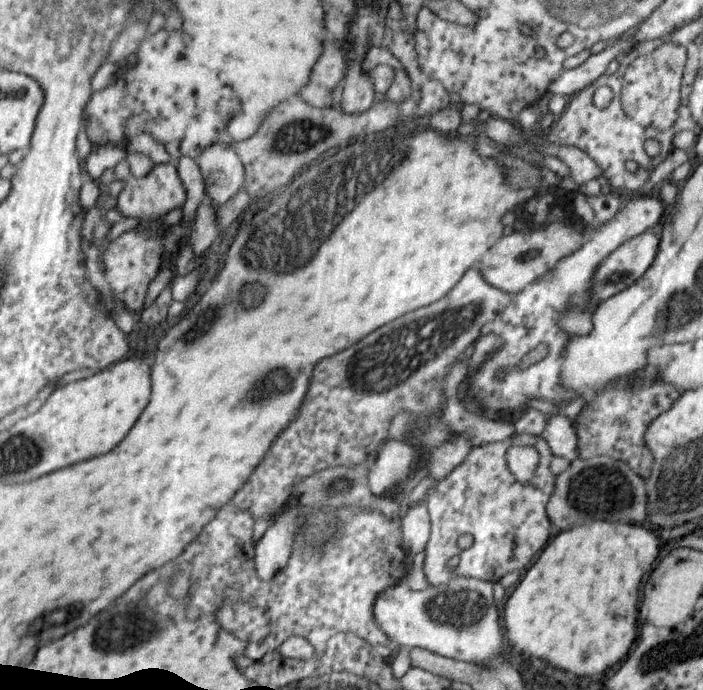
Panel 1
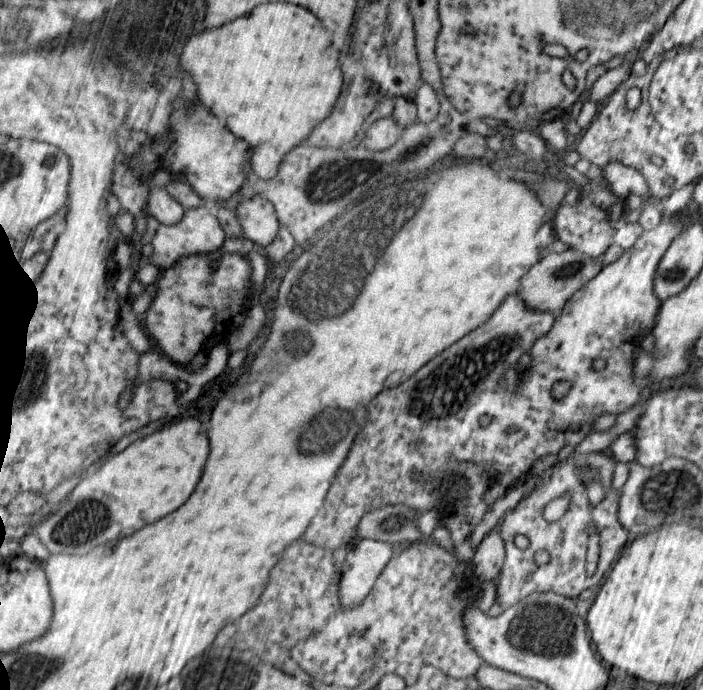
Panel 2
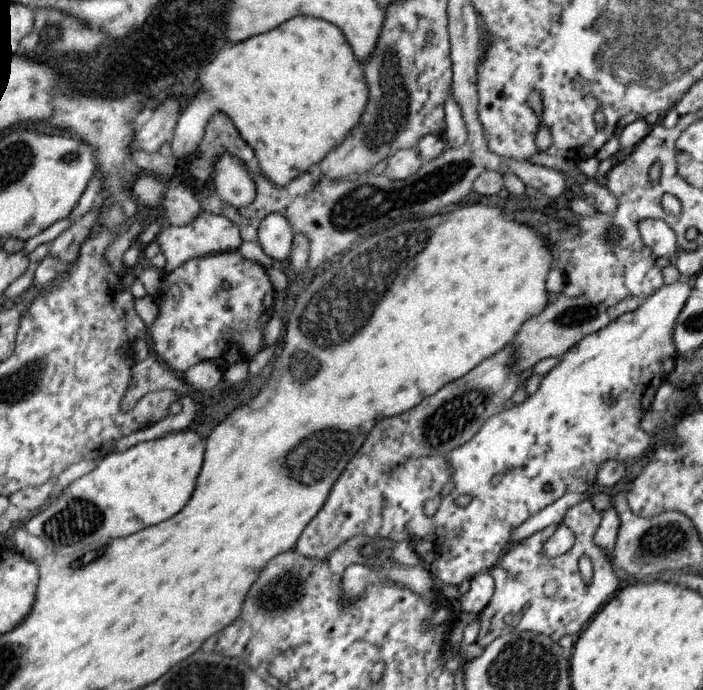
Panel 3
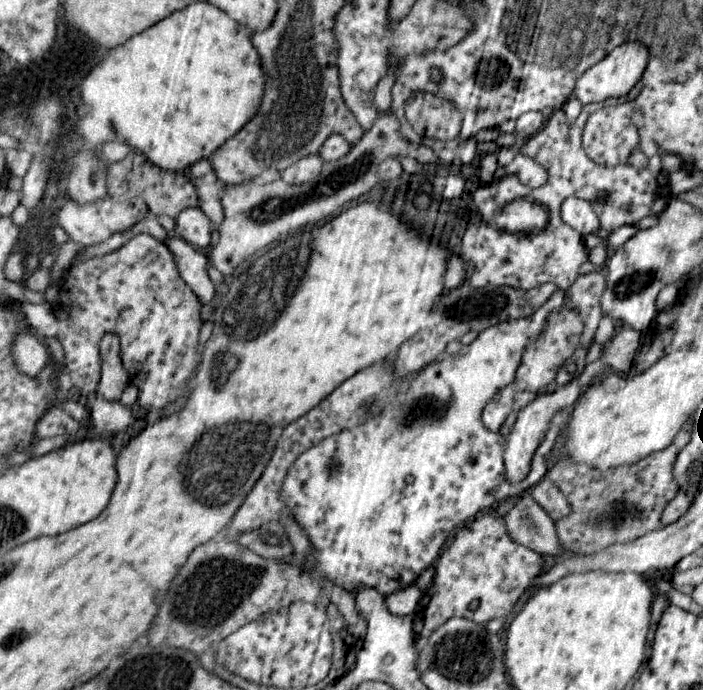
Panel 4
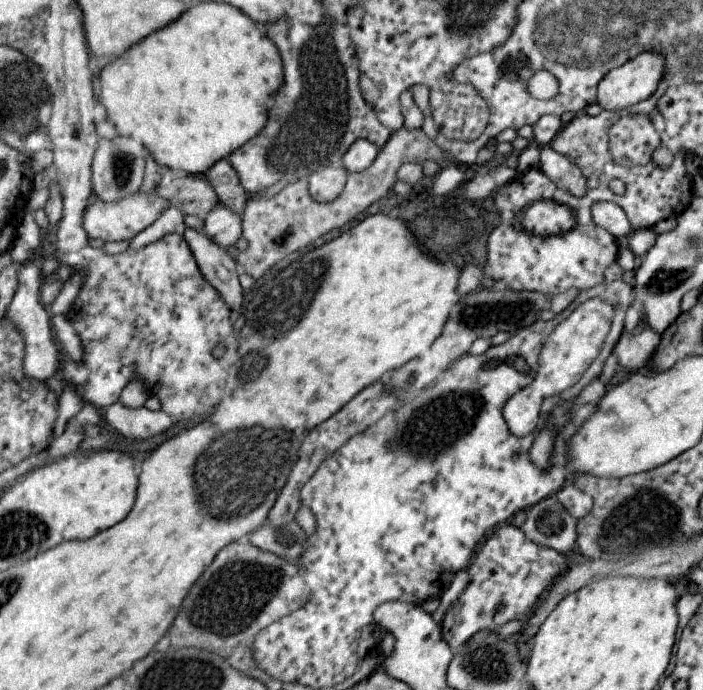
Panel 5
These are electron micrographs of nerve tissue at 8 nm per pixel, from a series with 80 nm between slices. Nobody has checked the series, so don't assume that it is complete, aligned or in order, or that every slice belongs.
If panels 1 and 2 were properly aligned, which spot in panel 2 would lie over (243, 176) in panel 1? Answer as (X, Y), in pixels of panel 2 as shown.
(283, 219)

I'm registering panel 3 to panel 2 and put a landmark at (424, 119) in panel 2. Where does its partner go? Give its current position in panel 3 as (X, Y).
(453, 149)

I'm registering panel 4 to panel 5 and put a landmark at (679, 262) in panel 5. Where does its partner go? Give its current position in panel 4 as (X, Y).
(652, 262)

